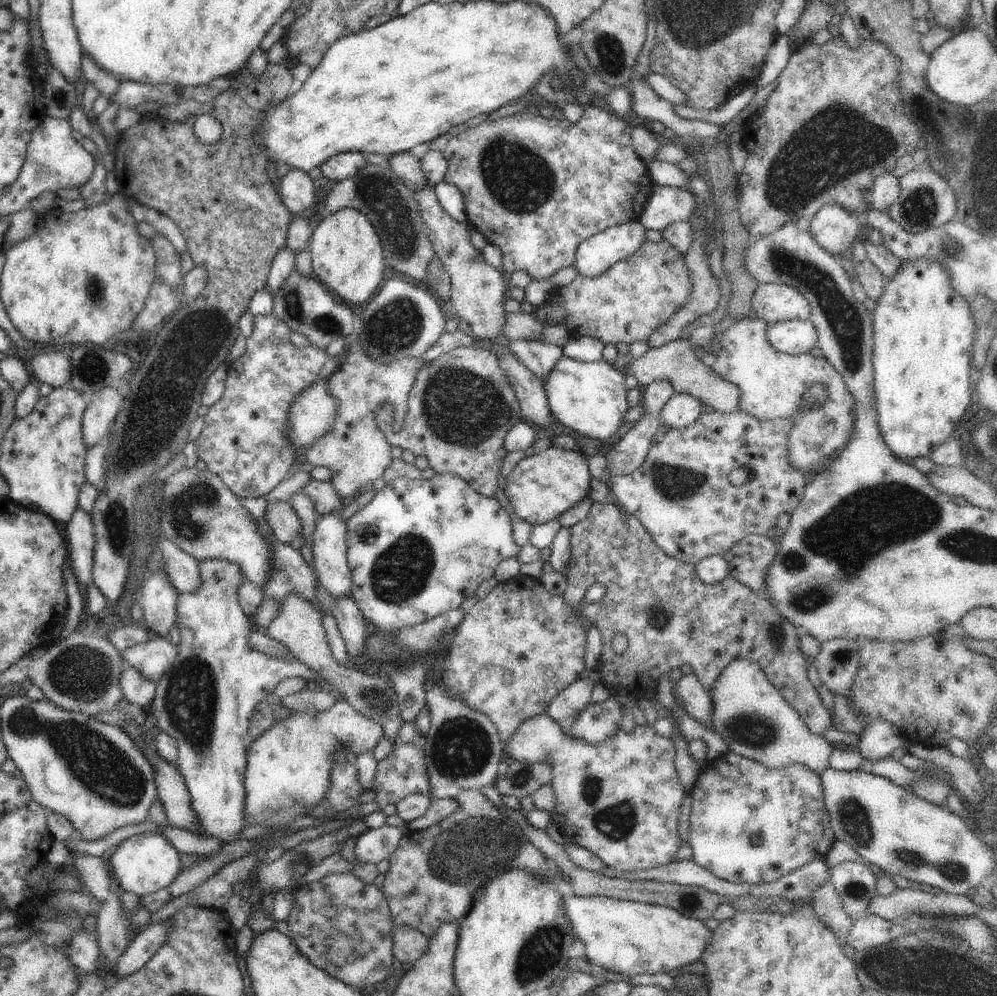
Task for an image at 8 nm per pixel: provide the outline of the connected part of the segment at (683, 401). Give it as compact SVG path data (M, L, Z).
M673 394L659 412L659 423L673 429L683 429L705 411L703 404L692 395Z

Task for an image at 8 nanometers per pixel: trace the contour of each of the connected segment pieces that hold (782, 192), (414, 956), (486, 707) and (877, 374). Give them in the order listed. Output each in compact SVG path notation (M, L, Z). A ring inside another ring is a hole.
M840 36L823 45L808 40L801 50L792 52L762 112L750 118L760 123L758 130L745 138L747 160L738 174L737 207L752 237L757 239L773 233L798 218L812 220L828 203L842 205L859 216L872 208L871 202L866 203L862 198L862 190L870 189L880 174L893 172L896 161L916 149L921 139L919 126L905 110L899 83L900 64L901 60L883 40L864 36L860 37L860 45L856 48L848 46Z
M394 926L390 936L393 938L393 958L401 964L412 962L413 964L429 951L429 939L422 933L414 930L414 927Z
M522 576L498 583L476 606L467 611L449 646L445 687L462 697L473 709L485 714L497 726L502 744L526 719L543 715L550 703L580 678L586 652L585 620L560 595L550 594L536 578Z
M928 257L899 261L899 269L888 280L872 314L873 369L882 436L892 452L909 463L910 458L916 456L929 457L935 445L952 436L968 408L976 322L970 305L972 300L965 299L954 288L946 265Z

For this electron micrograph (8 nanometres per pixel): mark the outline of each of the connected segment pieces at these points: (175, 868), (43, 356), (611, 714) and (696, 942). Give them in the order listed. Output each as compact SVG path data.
M150 825L141 834L127 838L116 852L109 853L107 863L113 880L121 886L122 892L131 892L139 897L154 894L166 888L176 880L180 870L180 853L170 844L166 837L158 836L149 831Z
M62 351L40 352L31 358L31 364L33 378L38 379L41 383L47 382L54 389L69 386L72 376L69 355Z
M609 697L602 702L588 703L563 731L590 746L598 746L619 732L624 716L621 703Z
M559 888L565 900L565 909L571 920L575 938L580 937L586 944L586 956L592 963L603 966L610 971L624 974L625 977L640 976L640 974L656 974L664 972L674 976L675 971L694 964L701 959L713 941L713 930L703 919L686 916L674 909L663 906L652 906L644 903L615 901L602 897L577 897L568 890Z

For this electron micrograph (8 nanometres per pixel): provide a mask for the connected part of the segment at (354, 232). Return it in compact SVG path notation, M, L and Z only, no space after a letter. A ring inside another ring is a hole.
M346 207L324 216L313 228L308 249L312 258L312 274L340 301L359 310L374 297L384 276L386 260L381 236L361 210Z

